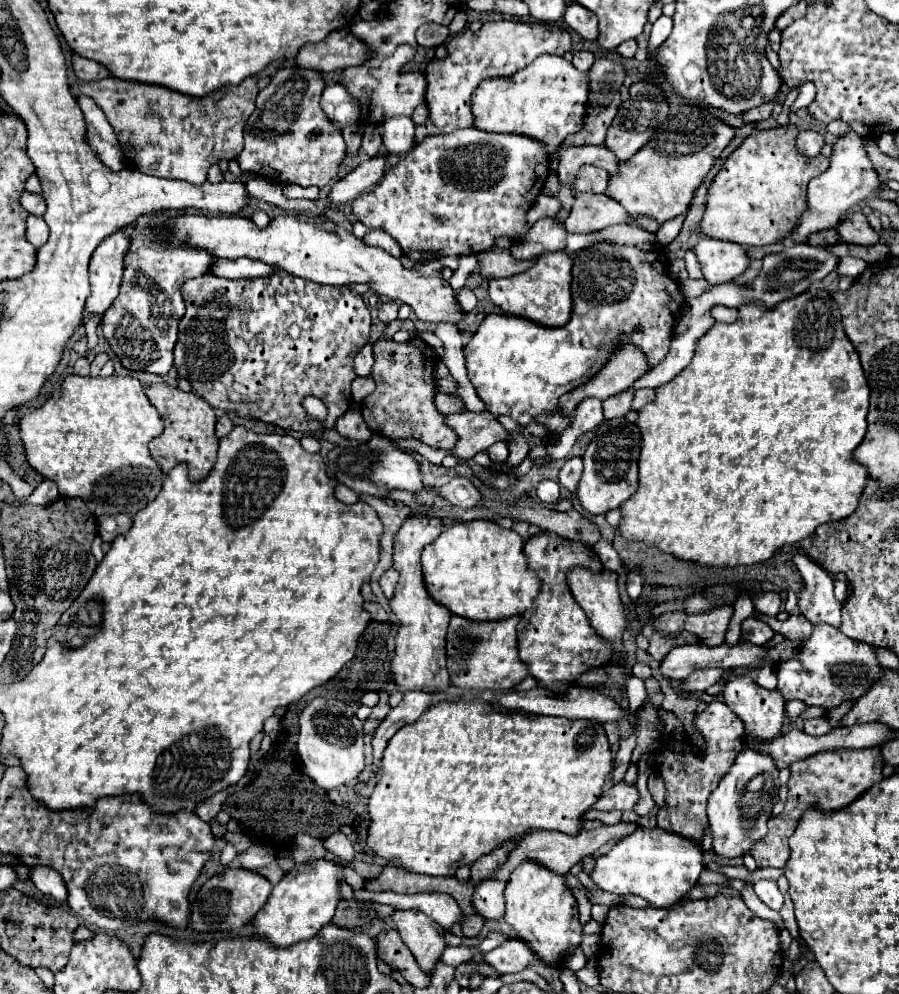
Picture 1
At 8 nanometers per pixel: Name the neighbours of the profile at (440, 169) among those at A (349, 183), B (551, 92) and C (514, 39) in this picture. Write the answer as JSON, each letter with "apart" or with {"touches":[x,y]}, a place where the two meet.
{"A":{"touches":[371,189]},"B":{"touches":[516,133]},"C":{"touches":[458,128]}}

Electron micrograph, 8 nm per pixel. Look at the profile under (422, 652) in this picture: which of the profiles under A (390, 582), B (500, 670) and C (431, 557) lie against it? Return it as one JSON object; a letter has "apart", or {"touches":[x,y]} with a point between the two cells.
{"A":{"touches":[397,581]},"B":{"touches":[445,649]},"C":{"touches":[423,573]}}

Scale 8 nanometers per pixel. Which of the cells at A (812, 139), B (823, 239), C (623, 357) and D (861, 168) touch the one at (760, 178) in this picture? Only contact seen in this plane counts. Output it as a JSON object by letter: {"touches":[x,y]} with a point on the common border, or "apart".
{"A":{"touches":[809,156]},"B":"apart","C":"apart","D":{"touches":[806,195]}}

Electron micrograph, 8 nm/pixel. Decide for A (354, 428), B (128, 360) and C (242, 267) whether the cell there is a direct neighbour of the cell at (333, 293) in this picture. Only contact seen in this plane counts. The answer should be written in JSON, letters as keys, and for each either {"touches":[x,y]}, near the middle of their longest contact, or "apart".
{"A":{"touches":[341,415]},"B":{"touches":[183,313]},"C":{"touches":[242,278]}}

